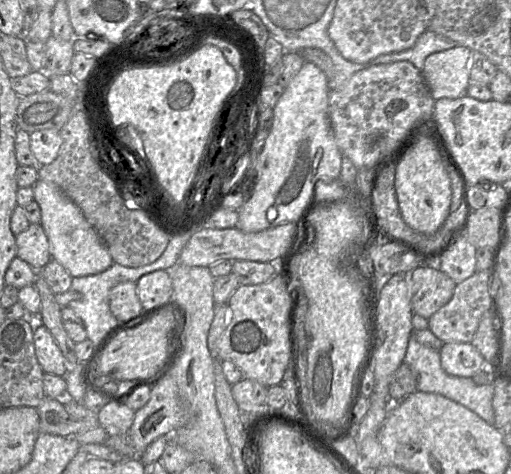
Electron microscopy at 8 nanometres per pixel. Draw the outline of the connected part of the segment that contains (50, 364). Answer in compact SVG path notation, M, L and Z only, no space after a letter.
M41 324L33 331L35 354L44 373L65 377L69 363L49 330Z

